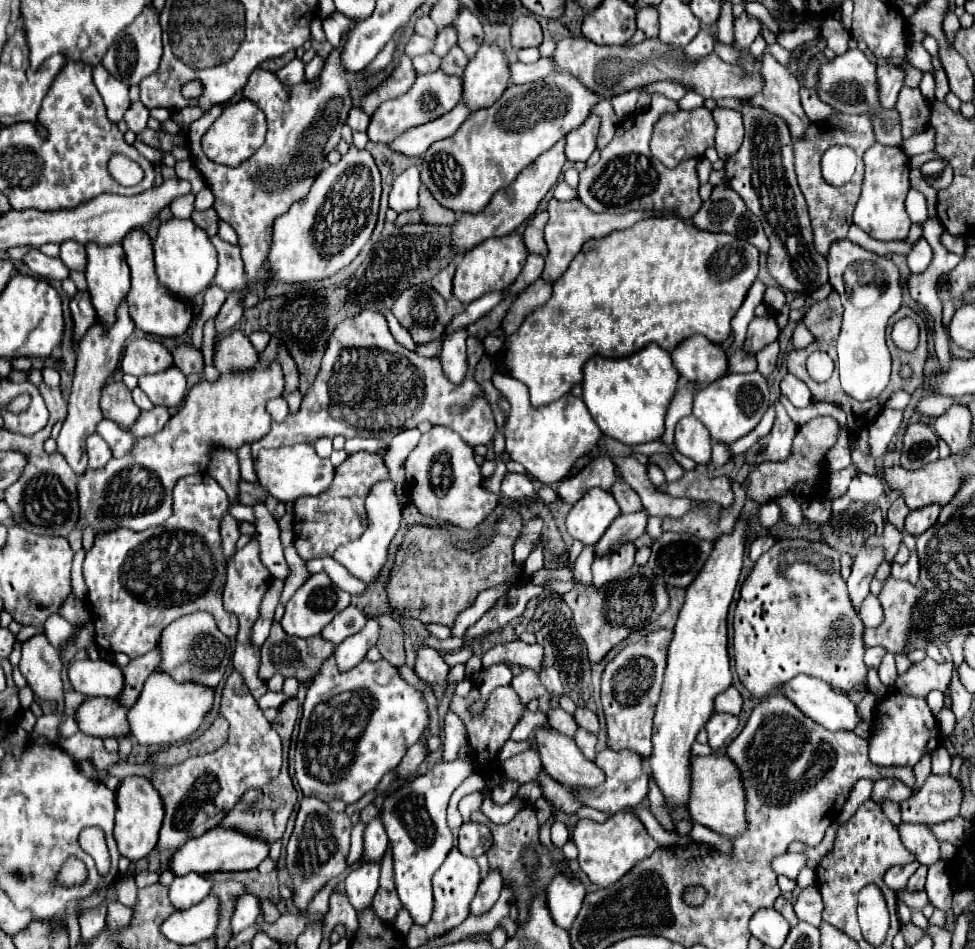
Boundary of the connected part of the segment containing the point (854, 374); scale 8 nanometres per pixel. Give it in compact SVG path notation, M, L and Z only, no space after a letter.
M842 239L830 247L828 255L830 285L838 291L844 305L842 331L838 337L838 369L842 389L856 401L878 397L890 379L890 353L884 341L888 319L902 307L900 271L892 259L862 249Z

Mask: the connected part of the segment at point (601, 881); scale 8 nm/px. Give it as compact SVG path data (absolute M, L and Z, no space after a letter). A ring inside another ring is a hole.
M630 811L612 813L604 823L590 821L590 819L580 819L574 825L570 839L578 847L578 863L580 863L580 869L588 875L588 879L592 883L596 883L600 887L614 885L622 875L626 875L626 871L630 871L630 867L634 867L634 863L640 863L656 847L660 847L648 835L648 831L642 825L642 821L634 813L630 813Z

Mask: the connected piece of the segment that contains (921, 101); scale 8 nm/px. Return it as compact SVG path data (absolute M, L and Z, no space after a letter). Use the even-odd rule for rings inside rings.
M902 87L896 103L900 113L902 137L908 139L916 133L922 133L930 123L930 103L924 99L918 87Z

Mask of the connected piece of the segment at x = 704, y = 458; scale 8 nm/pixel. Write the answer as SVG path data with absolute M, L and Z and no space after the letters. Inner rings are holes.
M694 415L678 421L674 445L684 457L694 459L698 465L710 463L712 439L706 427L698 419L694 419Z

